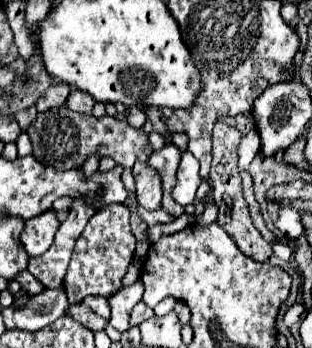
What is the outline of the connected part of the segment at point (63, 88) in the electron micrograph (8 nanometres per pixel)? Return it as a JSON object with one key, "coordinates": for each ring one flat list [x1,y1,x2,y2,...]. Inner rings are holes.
{"coordinates":[[53,83,37,101,37,111,47,111,51,107,61,107,65,105,69,97,69,85,67,83]]}

